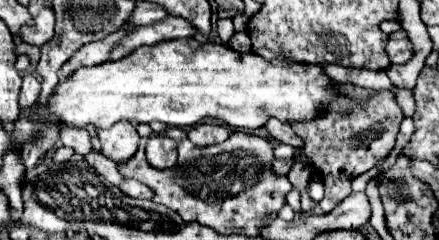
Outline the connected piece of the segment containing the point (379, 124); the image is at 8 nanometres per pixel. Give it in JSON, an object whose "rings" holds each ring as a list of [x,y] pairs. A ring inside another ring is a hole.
{"rings":[[[383,90],[377,98],[355,102],[351,114],[327,112],[325,116],[311,120],[309,124],[293,124],[293,130],[305,140],[305,154],[315,168],[321,170],[325,198],[319,202],[323,212],[331,212],[343,198],[351,194],[351,180],[363,172],[379,166],[395,146],[395,136],[403,120],[401,108],[395,102],[395,94]]]}

